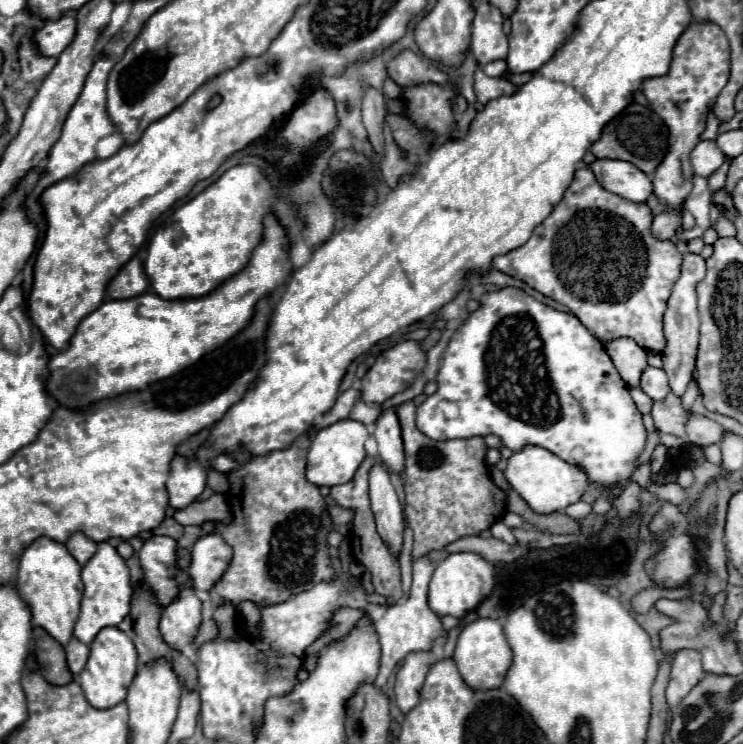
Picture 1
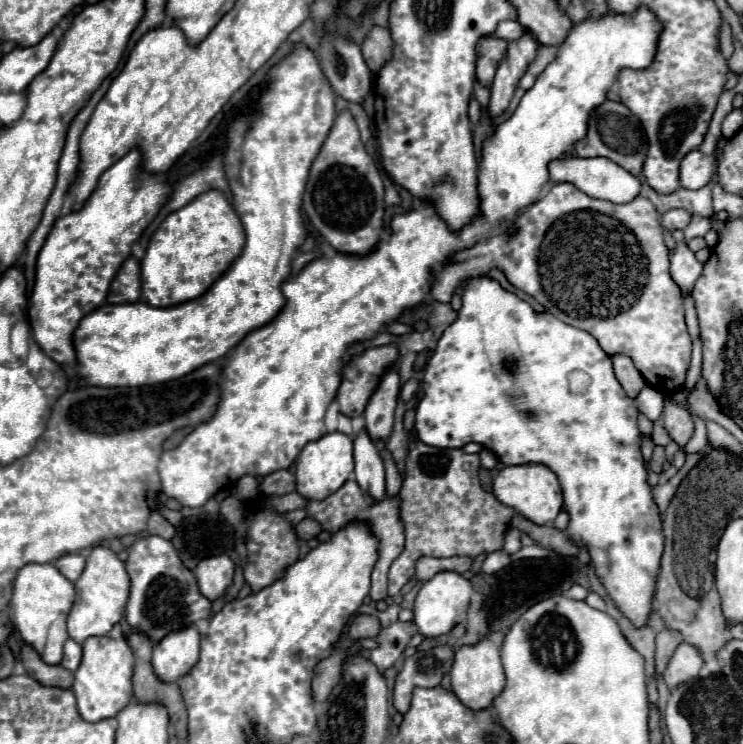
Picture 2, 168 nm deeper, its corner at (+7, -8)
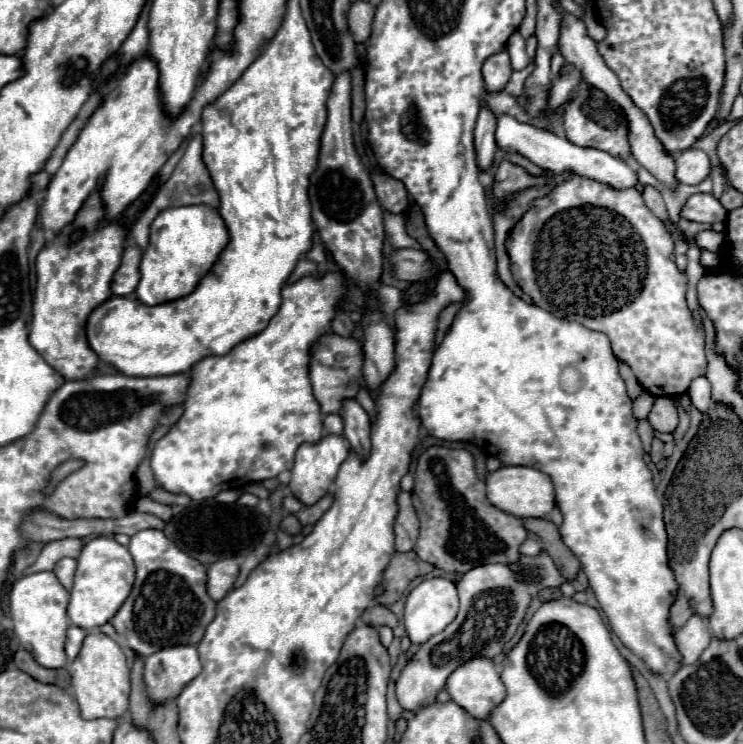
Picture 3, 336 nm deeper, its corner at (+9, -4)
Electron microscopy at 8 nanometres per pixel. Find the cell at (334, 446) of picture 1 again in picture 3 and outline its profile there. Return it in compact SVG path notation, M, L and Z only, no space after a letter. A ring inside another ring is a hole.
M327 434L325 438L321 438L315 444L307 444L307 442L301 444L295 454L295 466L291 468L291 482L289 482L289 488L295 494L295 498L299 498L307 506L311 506L319 498L323 498L329 492L331 484L335 482L339 466L347 458L349 458L349 446L345 444L343 436L337 436L337 434Z

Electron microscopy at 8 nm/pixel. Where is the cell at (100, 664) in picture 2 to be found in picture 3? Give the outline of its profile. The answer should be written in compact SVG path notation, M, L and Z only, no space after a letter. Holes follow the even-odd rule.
M103 632L87 634L79 656L69 664L67 670L71 674L73 694L79 702L79 710L85 720L125 716L129 706L129 688L131 688L129 666L121 646L115 640L111 640Z

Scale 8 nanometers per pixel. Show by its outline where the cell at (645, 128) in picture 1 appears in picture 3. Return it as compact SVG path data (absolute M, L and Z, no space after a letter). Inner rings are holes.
M597 88L579 90L575 100L571 100L571 104L563 114L563 130L565 130L565 136L577 146L597 148L621 160L631 158L631 146L627 142L627 116L623 114L621 106L617 106Z

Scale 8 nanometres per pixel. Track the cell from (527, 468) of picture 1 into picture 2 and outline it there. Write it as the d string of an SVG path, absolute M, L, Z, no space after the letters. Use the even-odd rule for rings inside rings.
M541 464L505 466L493 480L493 494L501 504L513 508L517 514L537 524L551 524L557 518L559 510L563 508L563 494L557 476Z

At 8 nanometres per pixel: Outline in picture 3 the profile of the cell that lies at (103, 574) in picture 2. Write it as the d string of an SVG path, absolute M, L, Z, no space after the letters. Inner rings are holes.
M99 536L87 542L81 550L81 556L77 558L75 584L71 588L71 600L67 606L67 616L71 624L83 630L107 624L129 596L133 582L135 582L135 564L125 546L117 544L113 538L107 536Z

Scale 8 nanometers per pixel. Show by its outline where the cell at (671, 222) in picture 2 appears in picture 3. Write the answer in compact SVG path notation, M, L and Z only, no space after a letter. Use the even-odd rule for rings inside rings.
M693 194L681 208L681 218L715 224L727 218L727 210L713 198L713 194Z

